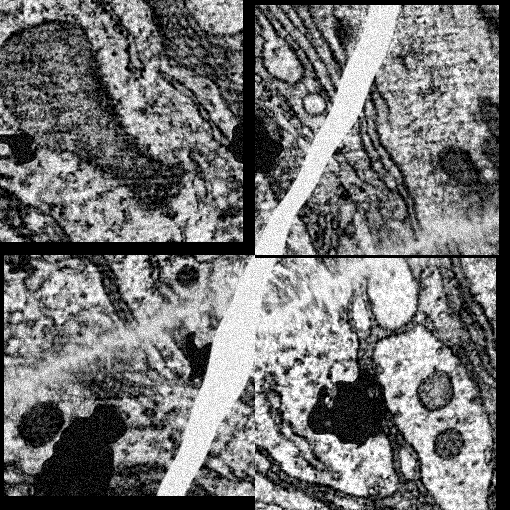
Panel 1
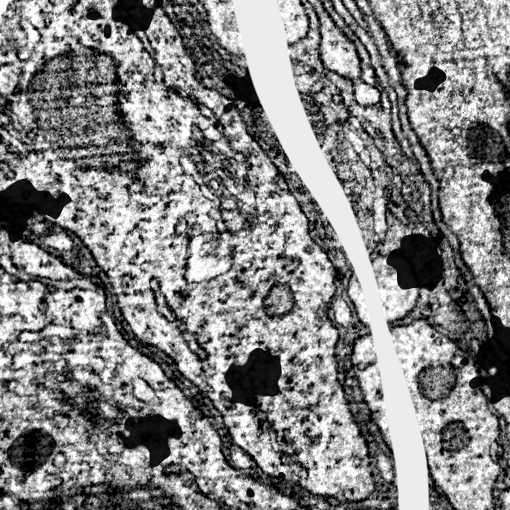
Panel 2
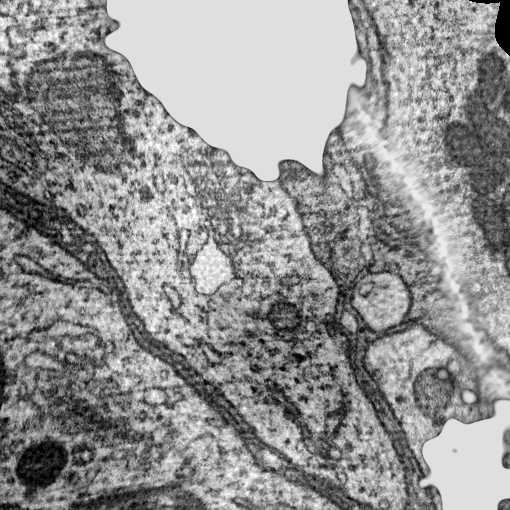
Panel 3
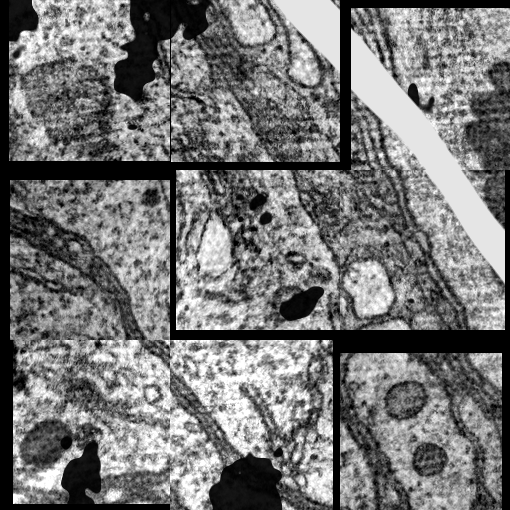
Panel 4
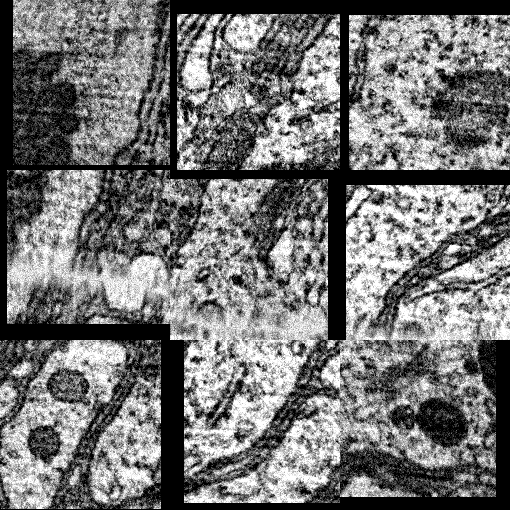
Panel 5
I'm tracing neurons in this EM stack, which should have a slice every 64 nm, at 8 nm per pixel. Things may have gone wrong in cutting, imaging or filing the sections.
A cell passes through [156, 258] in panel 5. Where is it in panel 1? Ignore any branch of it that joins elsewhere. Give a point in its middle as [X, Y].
[393, 295]

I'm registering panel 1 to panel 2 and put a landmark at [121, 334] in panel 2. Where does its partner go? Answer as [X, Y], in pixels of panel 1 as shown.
[120, 316]

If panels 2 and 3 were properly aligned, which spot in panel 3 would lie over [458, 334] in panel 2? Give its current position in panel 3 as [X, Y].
[455, 335]

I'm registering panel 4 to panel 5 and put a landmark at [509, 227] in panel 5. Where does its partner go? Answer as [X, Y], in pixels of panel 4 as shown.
[23, 227]

